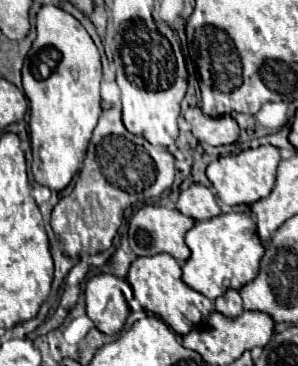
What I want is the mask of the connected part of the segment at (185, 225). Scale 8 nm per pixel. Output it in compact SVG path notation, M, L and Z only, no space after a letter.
M145 205L141 207L129 221L129 247L135 255L157 255L169 253L177 261L185 263L191 255L189 247L185 245L185 233L195 225L195 221L177 209L167 209L159 205Z

